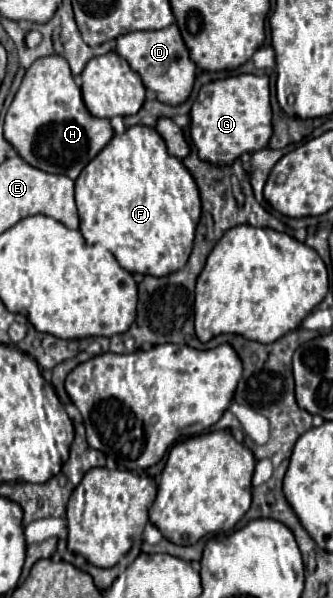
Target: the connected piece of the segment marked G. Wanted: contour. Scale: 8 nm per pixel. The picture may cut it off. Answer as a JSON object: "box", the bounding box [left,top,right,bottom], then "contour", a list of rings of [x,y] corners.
{"box":[190,75,272,165],"contour":[[[230,75],[202,85],[190,111],[190,137],[204,161],[226,165],[244,153],[268,145],[272,135],[272,109],[268,75]]]}

